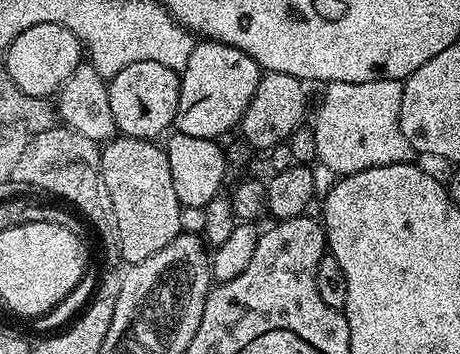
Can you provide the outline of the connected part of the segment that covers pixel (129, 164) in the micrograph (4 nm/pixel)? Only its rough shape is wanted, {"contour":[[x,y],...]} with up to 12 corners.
{"contour":[[147,138],[101,146],[121,262],[182,233],[164,149]]}

